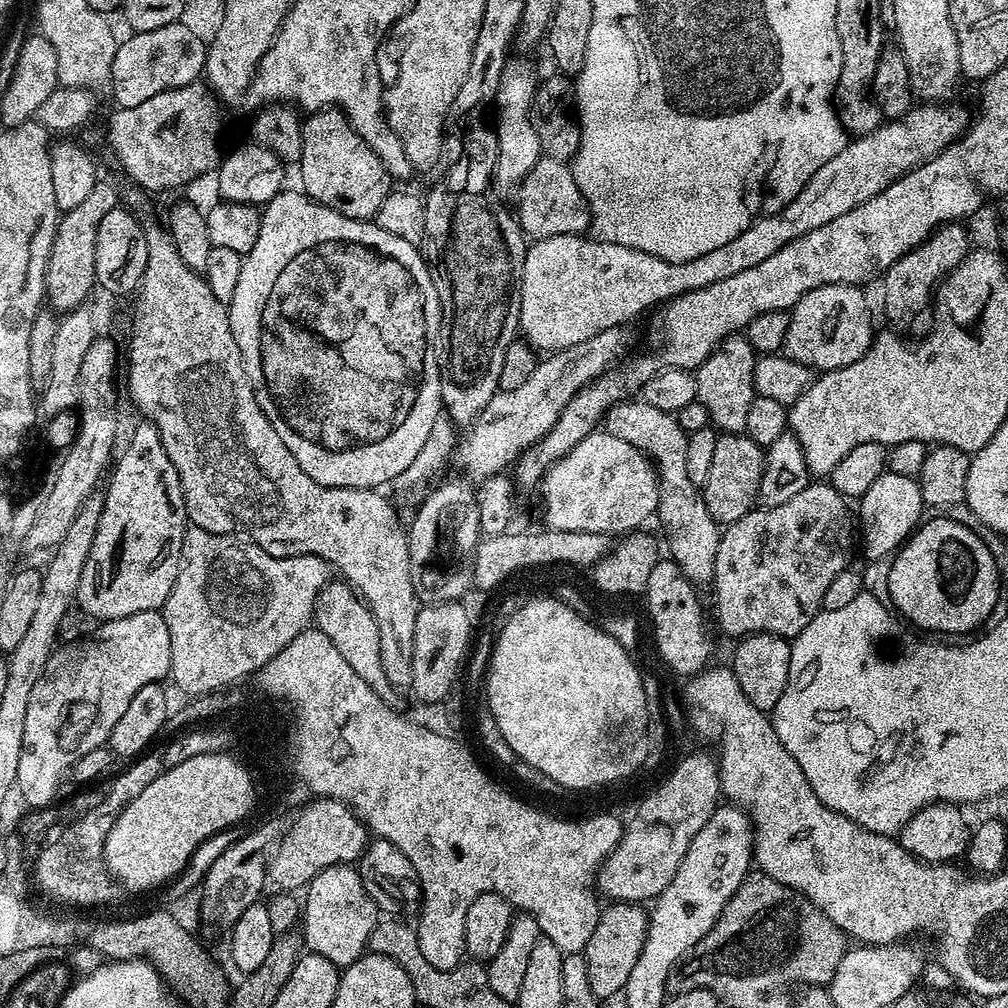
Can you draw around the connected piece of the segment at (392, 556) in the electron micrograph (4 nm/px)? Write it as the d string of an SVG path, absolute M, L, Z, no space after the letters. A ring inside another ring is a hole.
M156 220L143 221L144 233L146 234L146 270L144 276L140 279L138 297L140 301L136 304L136 330L132 334L132 362L128 368L128 390L132 394L132 400L136 403L136 408L141 412L143 419L155 426L158 434L162 438L162 446L166 446L166 454L170 462L174 462L174 470L178 470L178 478L182 482L184 491L184 501L188 511L188 523L193 528L201 528L207 532L213 532L219 536L235 536L243 534L251 543L257 544L263 552L278 558L287 556L320 556L327 564L332 565L337 573L340 572L343 579L349 586L356 589L364 605L372 611L374 618L378 622L380 631L380 649L382 650L382 670L386 670L386 678L398 690L404 690L412 683L414 674L414 662L412 661L412 643L414 642L414 622L418 618L421 610L421 603L416 598L416 587L410 574L410 554L408 553L408 538L405 525L400 525L400 520L396 517L396 508L383 495L383 491L374 488L331 488L322 486L298 466L294 454L286 450L286 442L278 438L278 430L270 426L270 418L258 406L258 398L254 394L252 384L246 374L246 366L242 362L242 354L238 350L238 342L234 342L234 334L230 330L230 318L226 305L218 302L214 298L214 293L210 286L204 281L203 275L182 260L178 254L178 246L174 246L172 236L163 223Z

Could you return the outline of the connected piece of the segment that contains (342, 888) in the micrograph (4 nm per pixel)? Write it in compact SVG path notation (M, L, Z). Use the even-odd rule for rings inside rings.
M335 864L322 870L308 883L302 896L302 935L307 951L330 958L341 970L347 968L365 955L370 934L378 923L376 911L376 899L368 893L353 865Z

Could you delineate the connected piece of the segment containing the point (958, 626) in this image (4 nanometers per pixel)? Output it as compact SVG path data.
M925 519L891 557L891 562L891 607L909 625L917 624L912 625L917 629L975 633L975 628L984 619L987 621L1001 603L1001 565L978 532L956 521Z

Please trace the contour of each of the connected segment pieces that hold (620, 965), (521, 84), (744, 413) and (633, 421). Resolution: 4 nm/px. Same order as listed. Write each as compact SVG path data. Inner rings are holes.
M636 902L609 903L600 913L594 934L590 934L590 942L582 954L590 974L590 990L594 990L598 997L623 993L626 978L630 978L630 970L634 970L634 962L638 962L638 954L642 954L642 946L648 937L649 913L640 908L643 907Z
M509 59L502 70L502 82L498 82L498 94L494 105L494 127L498 138L498 162L496 163L497 185L501 184L509 190L515 189L530 174L530 170L542 155L538 134L534 134L534 126L530 126L530 106L534 102L534 94L538 83L538 75L528 60Z
M747 335L728 336L720 347L695 369L696 400L706 406L709 419L721 433L744 432L750 404L757 395L754 382L758 353L753 350Z
M625 398L609 408L602 421L603 431L630 442L652 461L660 482L660 507L658 521L668 531L667 555L686 574L688 580L697 586L711 585L721 525L706 510L701 485L690 482L686 470L686 446L689 433L682 430L679 419L658 406L650 406L642 398Z

